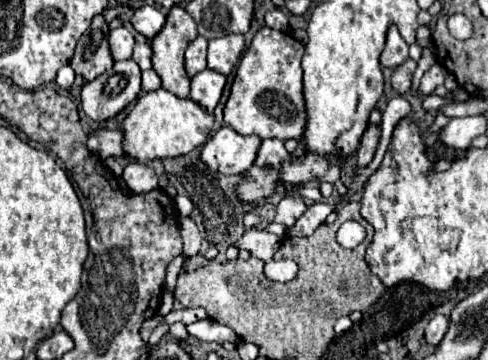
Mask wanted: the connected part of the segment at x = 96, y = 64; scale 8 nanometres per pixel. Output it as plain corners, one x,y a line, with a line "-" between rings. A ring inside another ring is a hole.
97,16
91,24
91,28
79,38
79,44
75,48
75,56
71,60
71,68
83,76
85,82
95,80
105,70
113,66
113,58
109,54
107,36
109,26
103,16

